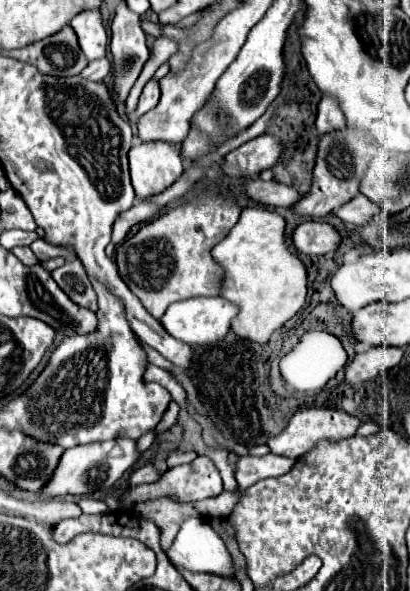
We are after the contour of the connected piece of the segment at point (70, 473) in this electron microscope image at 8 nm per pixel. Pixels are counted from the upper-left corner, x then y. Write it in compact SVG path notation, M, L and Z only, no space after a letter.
M115 438L107 442L95 442L87 446L75 446L71 450L65 450L59 458L59 466L55 468L51 480L39 490L41 498L55 498L55 496L87 496L95 490L107 490L111 488L125 470L129 470L139 458L137 442L129 438Z

